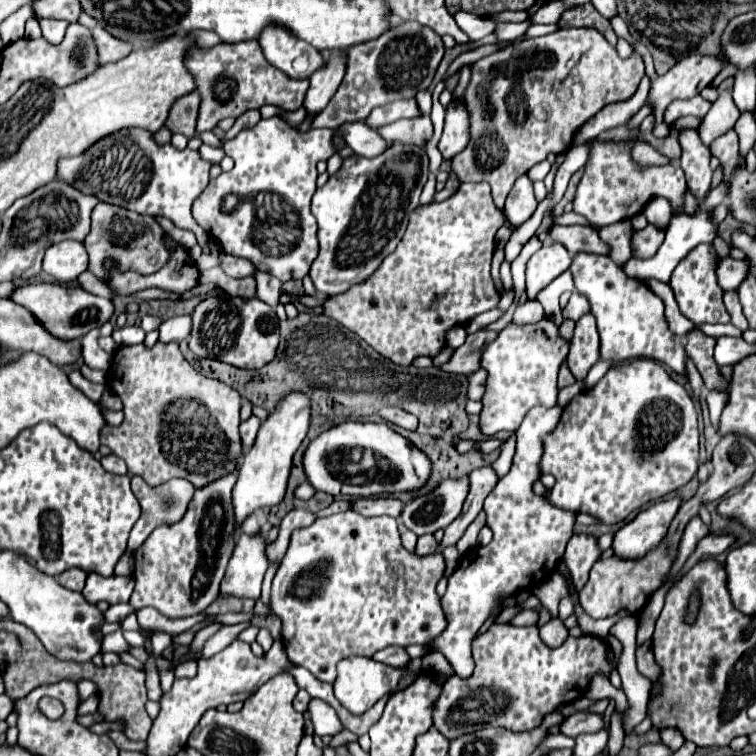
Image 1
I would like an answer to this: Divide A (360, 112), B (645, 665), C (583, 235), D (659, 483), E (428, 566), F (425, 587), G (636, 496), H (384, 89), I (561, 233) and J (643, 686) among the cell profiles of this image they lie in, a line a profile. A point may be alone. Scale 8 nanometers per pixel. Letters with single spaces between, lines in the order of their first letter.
A H
B
C I
D G
E F
J

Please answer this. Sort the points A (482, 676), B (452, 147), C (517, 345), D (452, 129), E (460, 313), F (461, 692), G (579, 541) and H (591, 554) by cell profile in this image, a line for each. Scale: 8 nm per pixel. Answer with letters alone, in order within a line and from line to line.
A F
B D
C
E
G H

